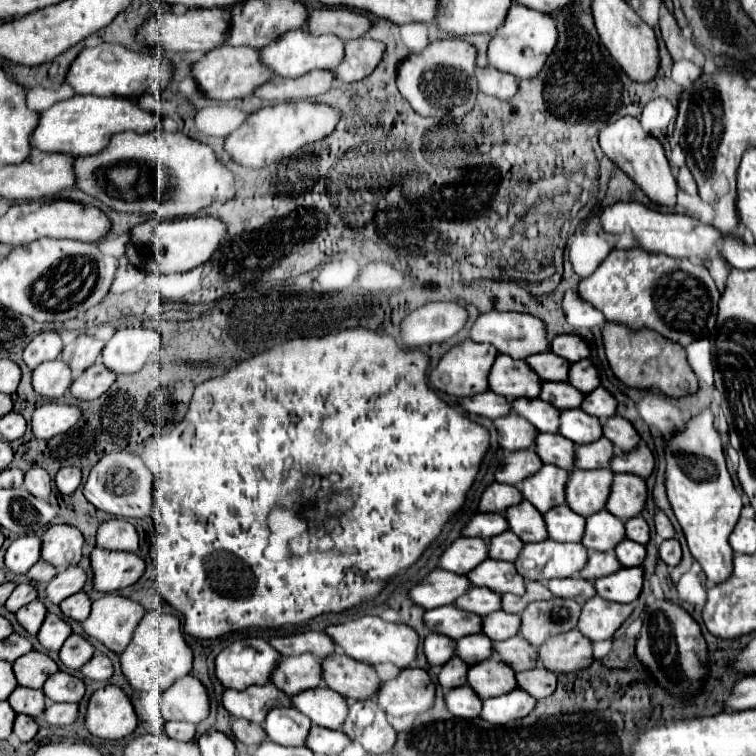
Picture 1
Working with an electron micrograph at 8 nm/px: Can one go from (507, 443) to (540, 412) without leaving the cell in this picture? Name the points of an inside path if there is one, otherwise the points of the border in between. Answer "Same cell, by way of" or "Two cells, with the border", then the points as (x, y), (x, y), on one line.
Two cells, with the border (512, 412), (516, 413), (517, 415), (520, 415), (521, 417), (524, 417), (532, 426), (535, 426), (535, 429), (538, 432)

